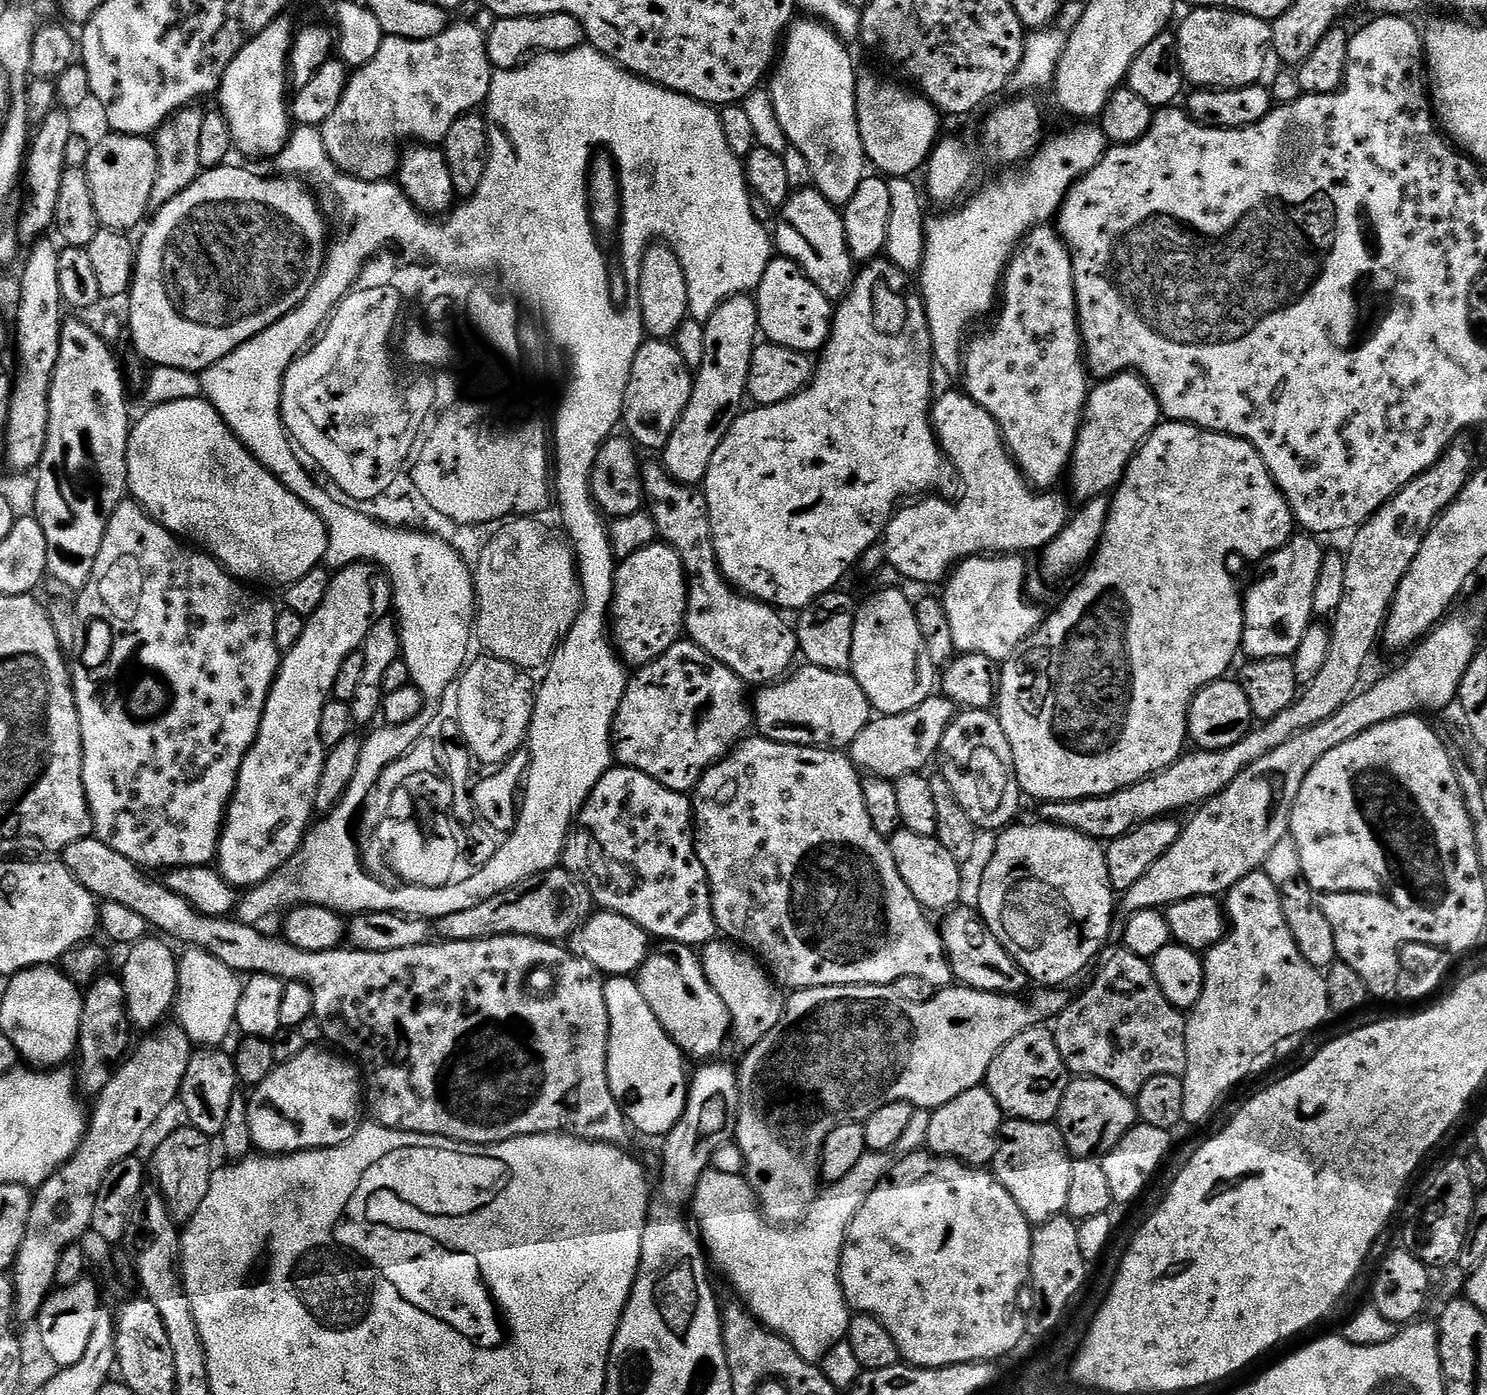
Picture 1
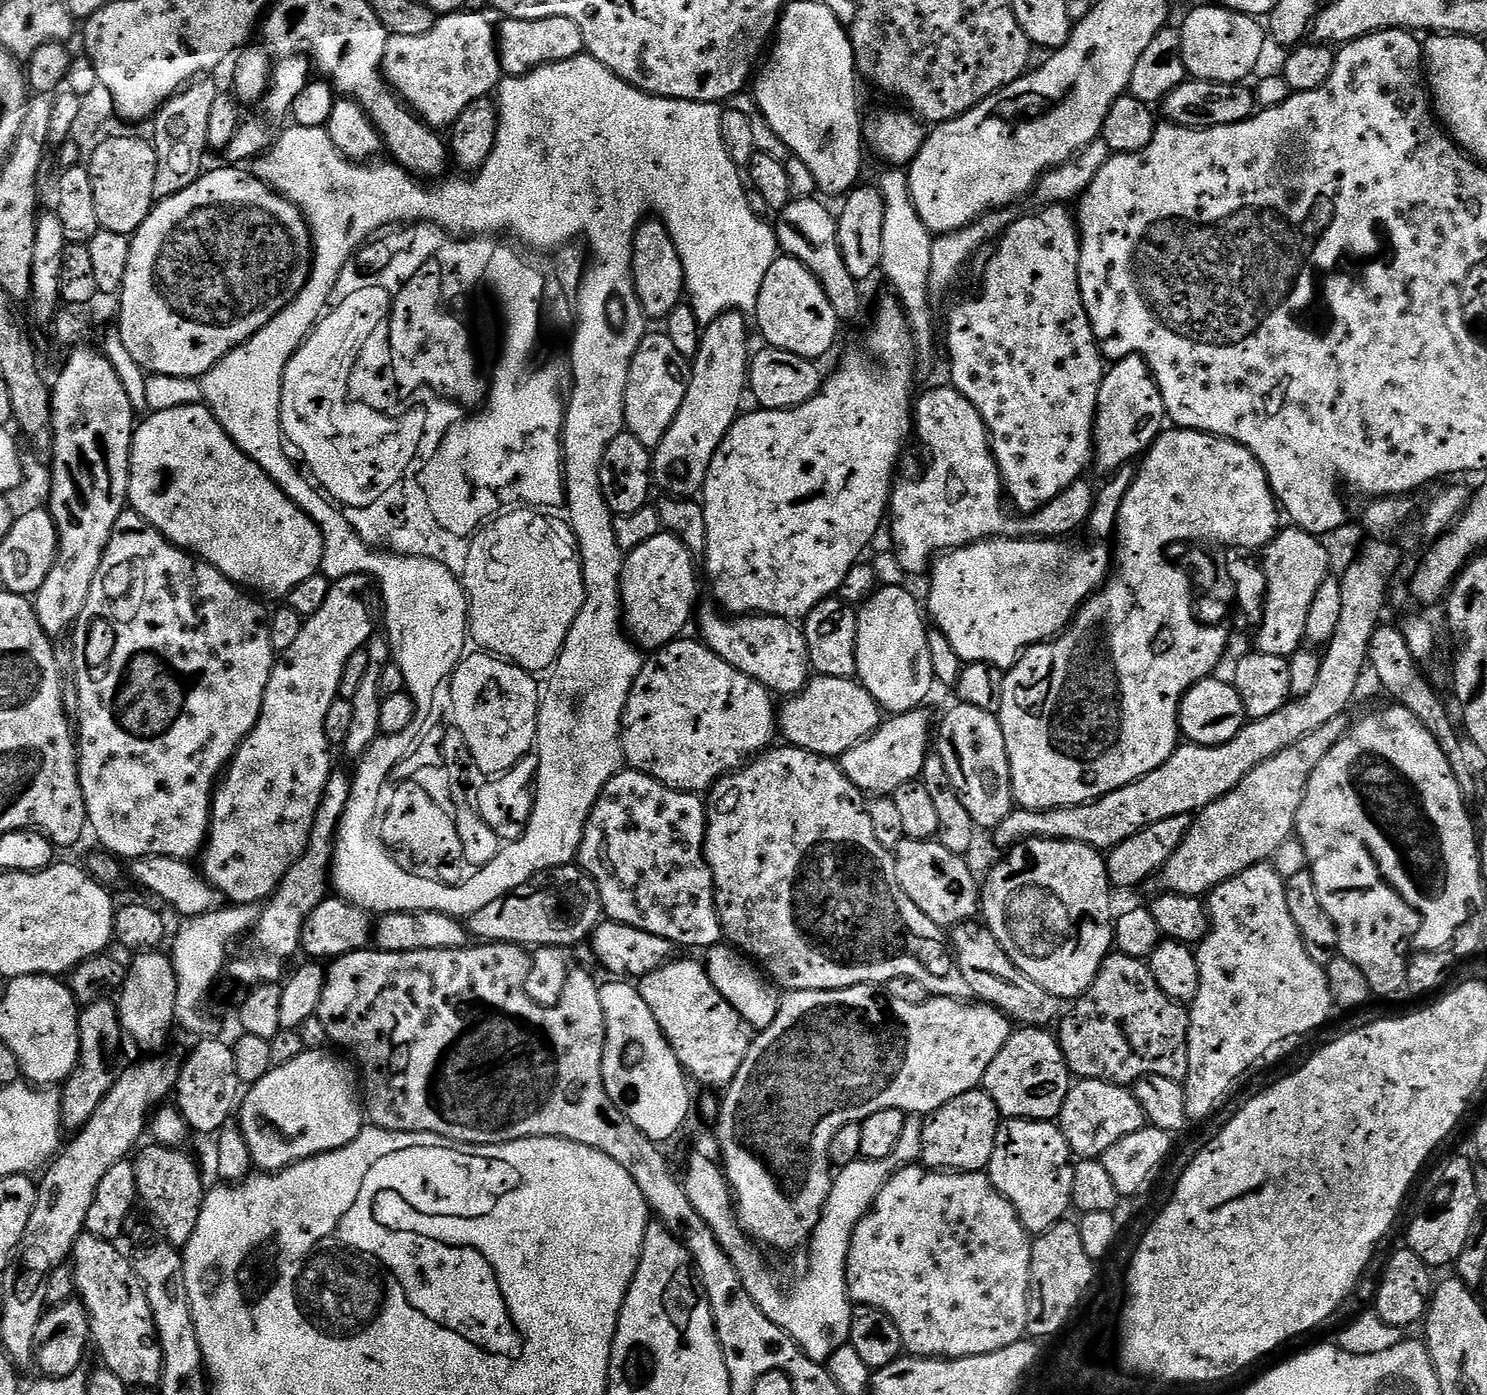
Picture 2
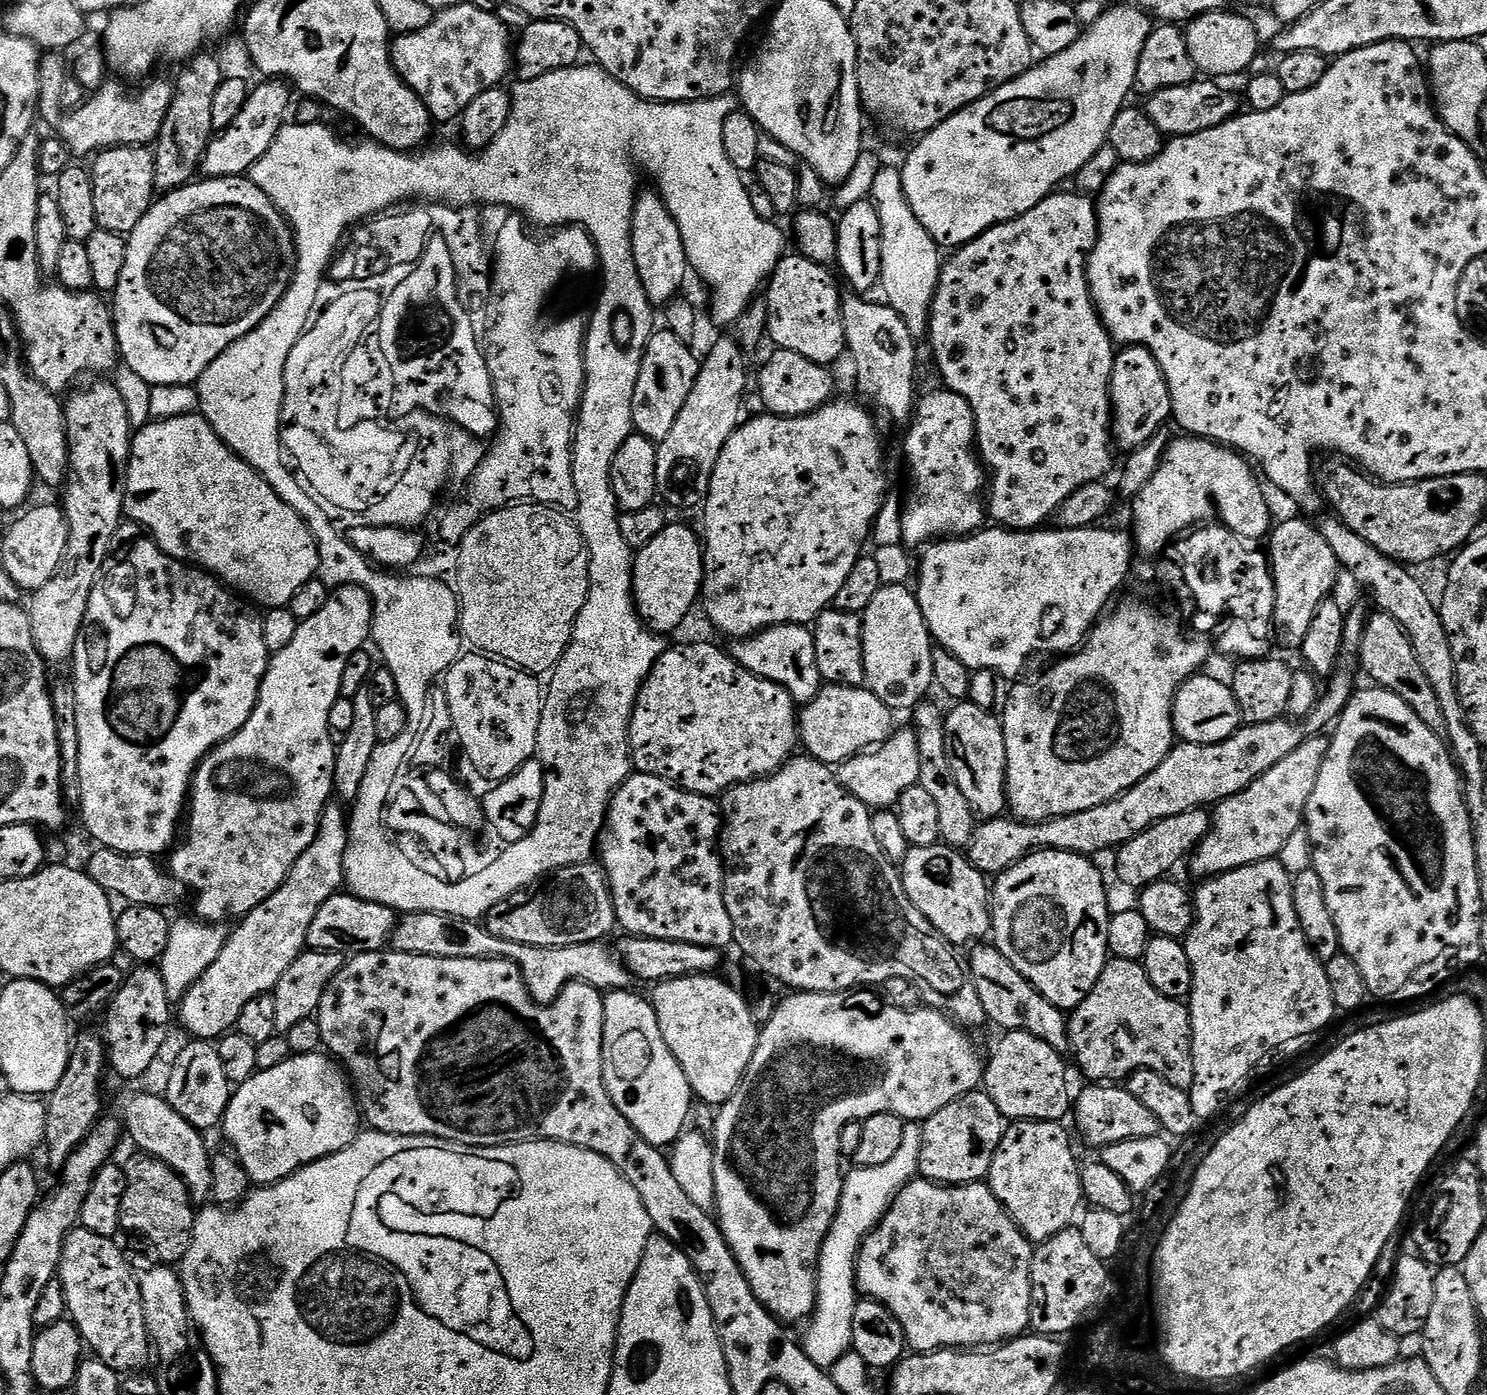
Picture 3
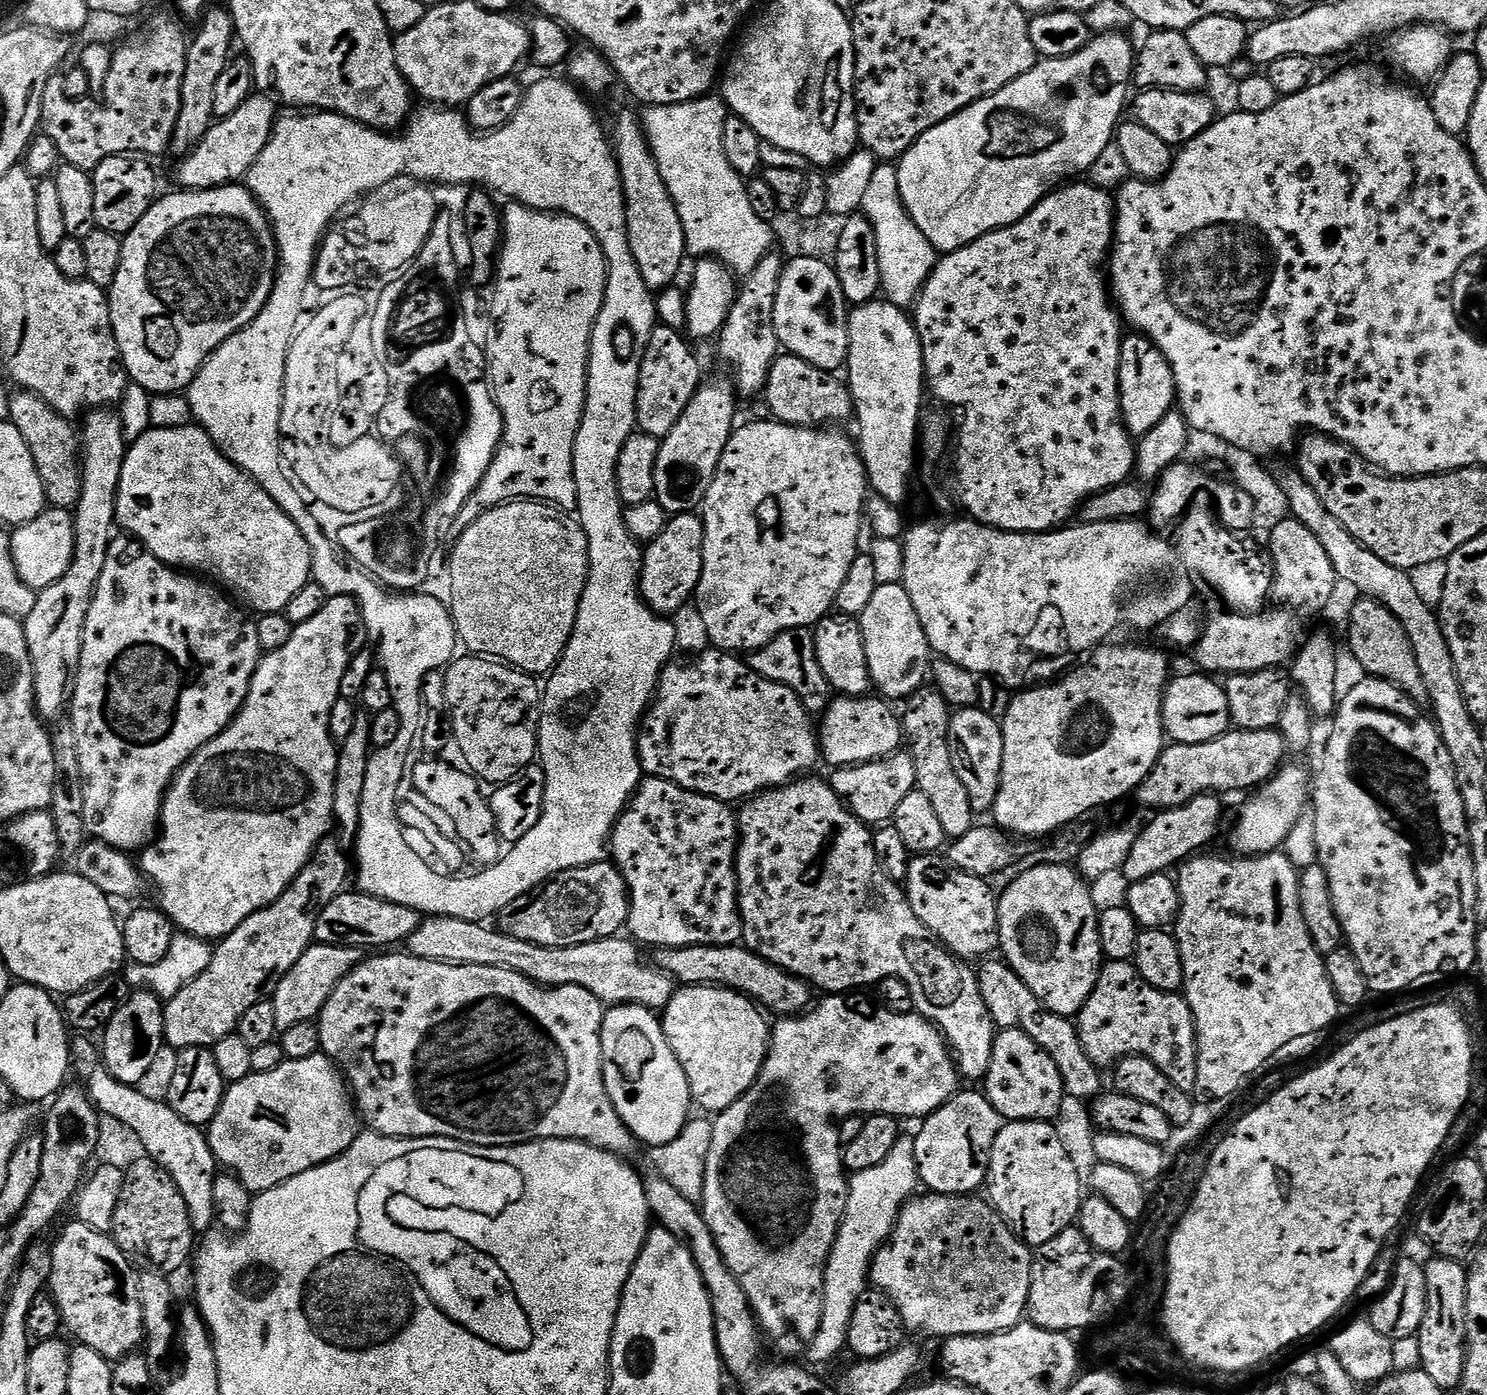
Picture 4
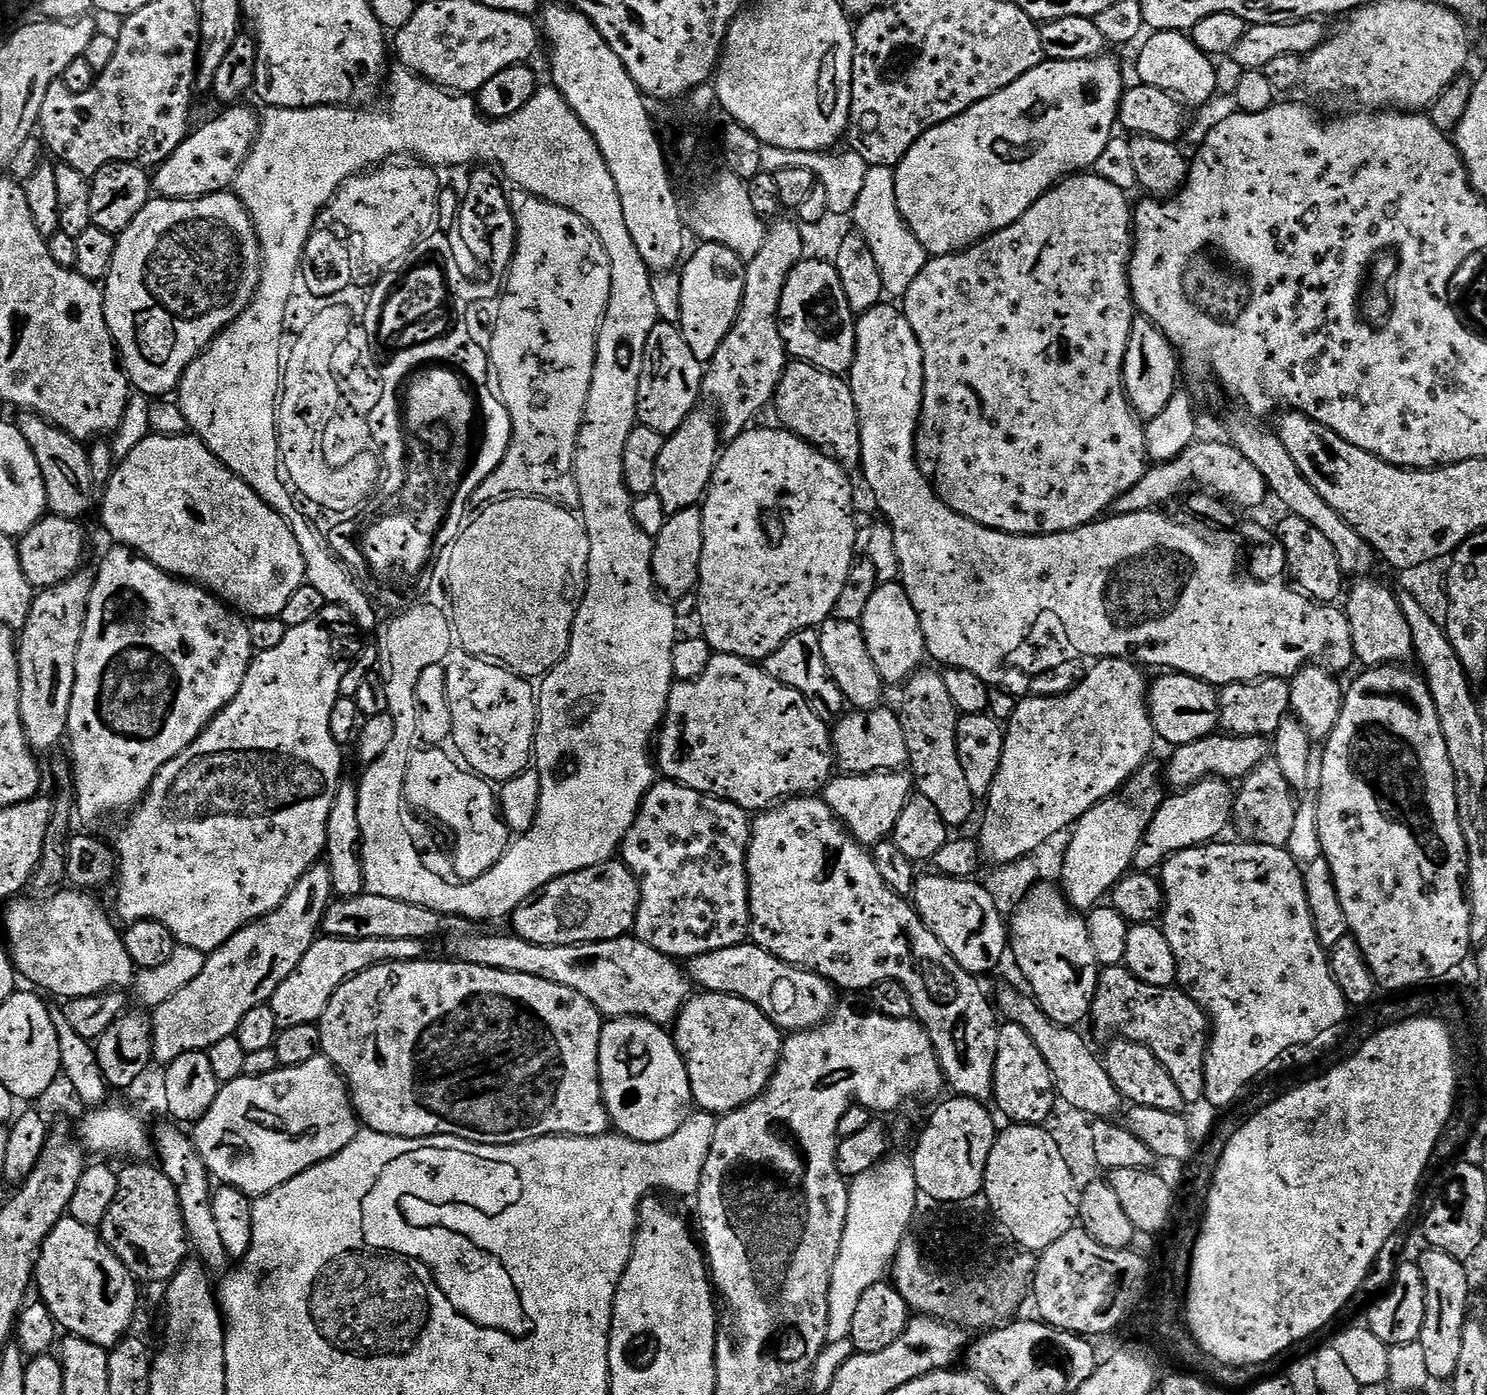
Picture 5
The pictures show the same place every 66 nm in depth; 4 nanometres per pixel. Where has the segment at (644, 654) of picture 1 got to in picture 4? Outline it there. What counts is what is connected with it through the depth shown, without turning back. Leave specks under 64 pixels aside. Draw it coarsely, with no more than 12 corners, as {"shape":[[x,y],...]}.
{"shape":[[673,515],[643,549],[640,594],[675,617],[702,578],[704,521]]}

